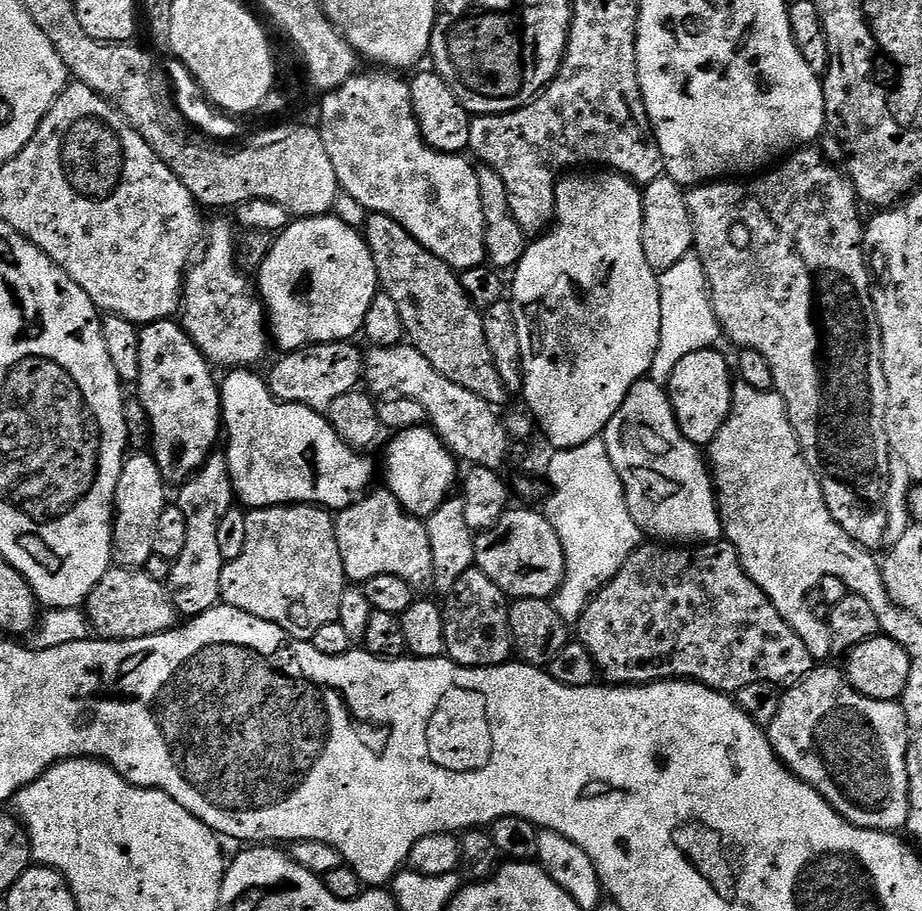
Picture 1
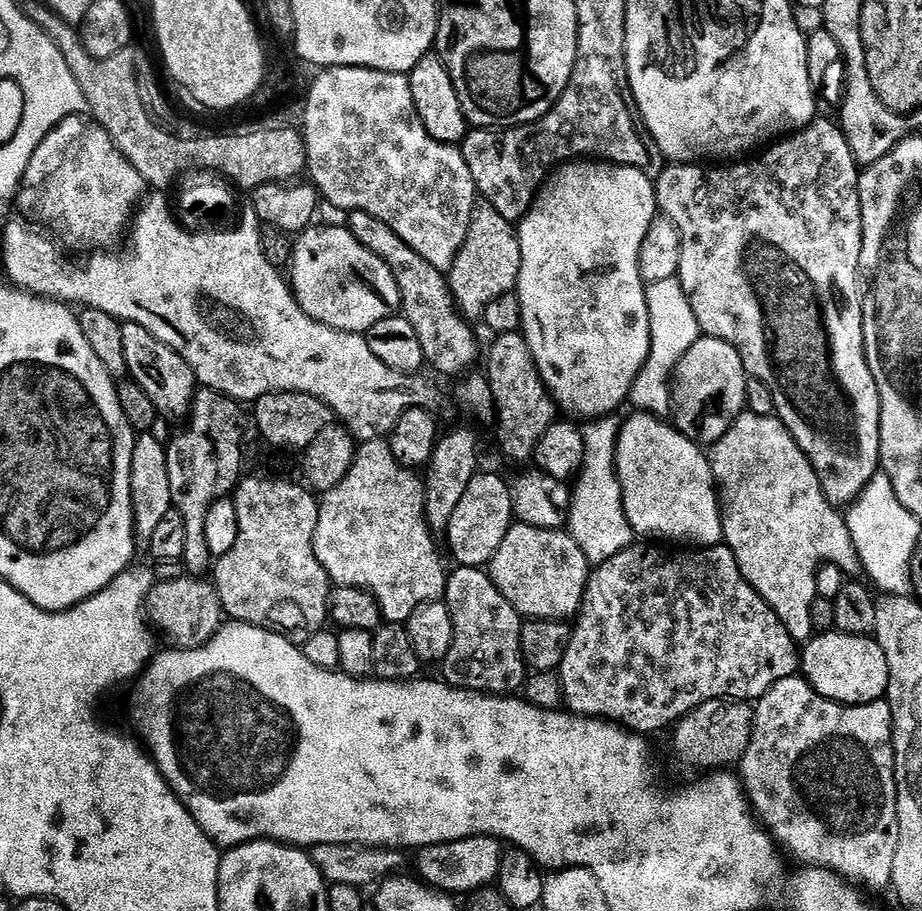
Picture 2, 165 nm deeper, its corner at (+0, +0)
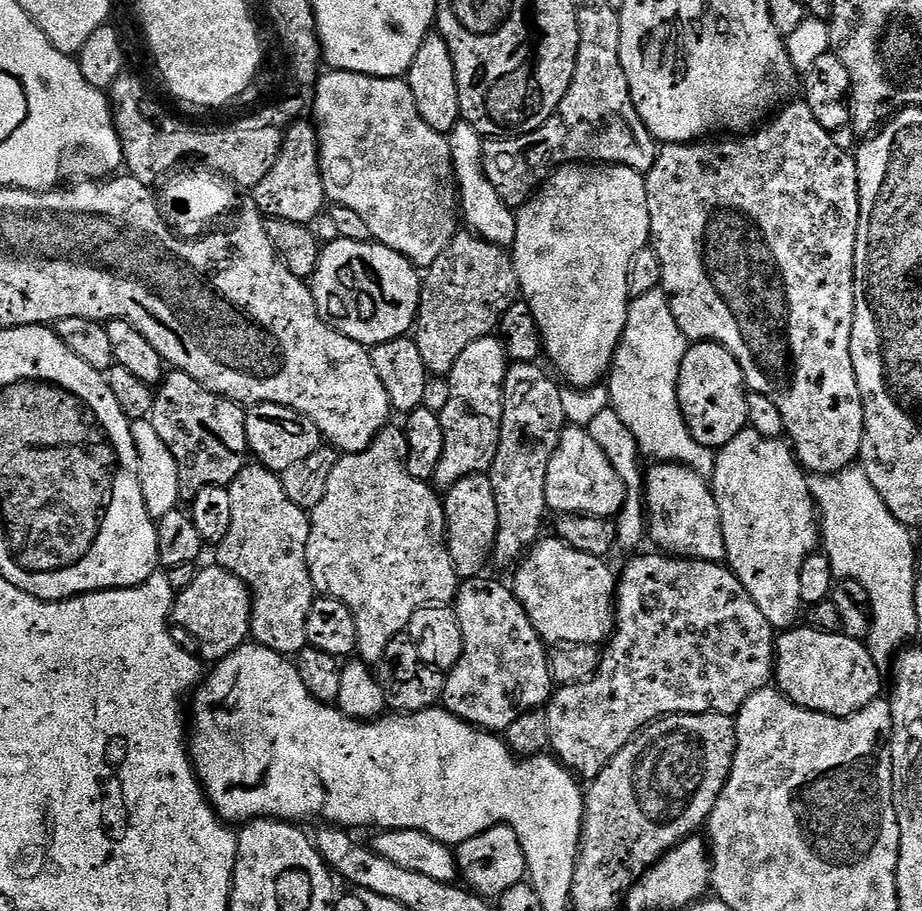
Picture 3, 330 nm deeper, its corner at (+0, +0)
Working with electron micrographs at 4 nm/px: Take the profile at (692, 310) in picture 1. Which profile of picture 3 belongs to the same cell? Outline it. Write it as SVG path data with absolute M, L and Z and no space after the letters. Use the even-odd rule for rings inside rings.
M655 290L635 297L629 303L626 328L616 348L616 357L612 359L610 375L606 380L610 407L626 422L630 433L639 444L639 451L646 457L653 456L653 461L696 462L702 453L701 444L693 438L684 421L684 415L678 402L678 378L680 363L688 353L689 341L682 334L678 322L668 305L668 297L663 291Z

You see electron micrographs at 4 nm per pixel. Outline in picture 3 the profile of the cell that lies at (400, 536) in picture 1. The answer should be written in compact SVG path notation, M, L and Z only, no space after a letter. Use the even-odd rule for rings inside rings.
M388 426L383 431L380 431L372 439L372 444L366 450L350 452L341 455L337 459L334 470L330 470L330 478L326 482L326 494L322 494L322 502L318 502L318 506L311 509L310 512L312 525L310 526L310 540L308 542L308 549L306 550L310 578L314 582L317 593L327 594L336 600L342 601L354 614L354 618L356 619L356 646L358 656L359 659L365 662L373 662L372 660L376 660L376 662L383 661L386 646L394 637L401 635L407 629L414 610L418 610L424 604L433 602L452 604L455 601L458 587L456 566L451 560L448 540L445 536L444 505L441 497L436 497L438 495L437 489L429 481L419 480L409 474L407 467L402 463L402 454L407 453L408 450L405 433L399 427L398 429L392 427Z

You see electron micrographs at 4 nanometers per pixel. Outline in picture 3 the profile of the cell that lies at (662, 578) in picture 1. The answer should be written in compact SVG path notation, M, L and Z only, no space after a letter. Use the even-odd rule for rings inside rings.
M652 550L649 556L634 557L624 569L619 569L618 572L614 631L603 649L598 670L587 680L557 687L546 704L551 751L565 768L571 768L577 777L585 778L586 776L585 779L591 782L608 765L610 758L614 758L614 754L618 754L618 750L626 746L626 742L630 742L654 720L662 720L666 716L679 716L682 712L707 712L709 710L725 714L739 712L746 698L750 698L750 694L754 694L759 688L769 687L773 683L778 636L775 631L773 633L772 631L774 631L774 625L762 612L758 602L746 590L746 586L742 586L742 582L727 563L687 559L680 554L661 554L656 550Z

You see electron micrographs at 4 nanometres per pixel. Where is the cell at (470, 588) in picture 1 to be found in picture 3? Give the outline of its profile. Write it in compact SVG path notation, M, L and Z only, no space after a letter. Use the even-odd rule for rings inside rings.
M485 574L465 579L457 587L454 601L456 617L462 626L462 658L447 673L444 681L443 707L455 713L460 720L485 730L506 730L524 712L545 705L554 691L554 681L548 669L548 648L534 630L530 618L515 591L500 580L491 580Z

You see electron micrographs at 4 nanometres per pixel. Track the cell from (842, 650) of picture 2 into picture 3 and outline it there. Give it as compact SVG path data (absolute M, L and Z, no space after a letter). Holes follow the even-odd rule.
M807 627L779 633L774 680L781 692L804 708L829 712L831 716L848 716L881 699L881 665L863 639L855 640L855 635L840 630Z

